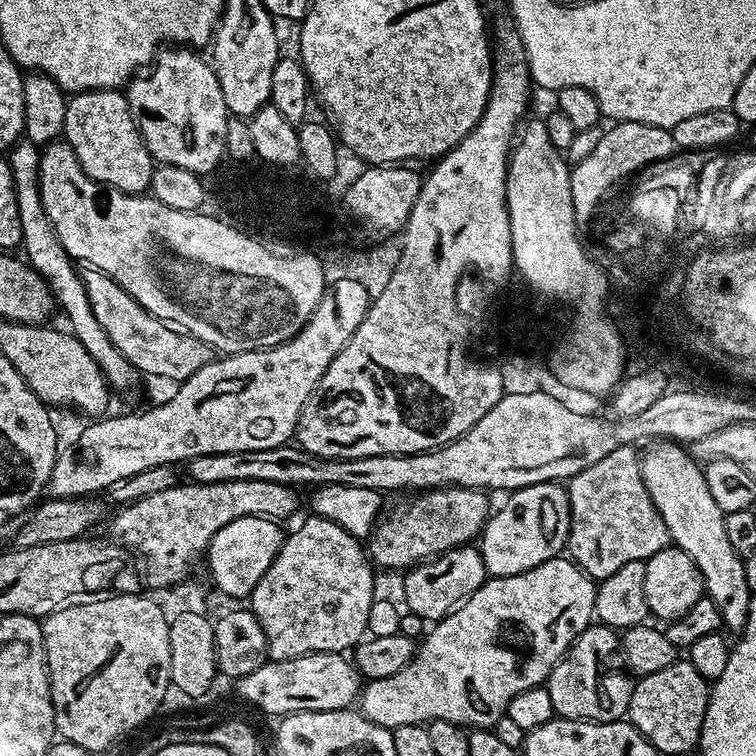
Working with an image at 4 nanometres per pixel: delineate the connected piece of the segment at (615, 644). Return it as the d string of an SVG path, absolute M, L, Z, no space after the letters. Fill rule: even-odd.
M596 622L568 647L568 653L548 675L546 687L559 719L592 720L596 724L605 724L625 719L633 683L633 677L626 671L624 657L620 654L617 629Z

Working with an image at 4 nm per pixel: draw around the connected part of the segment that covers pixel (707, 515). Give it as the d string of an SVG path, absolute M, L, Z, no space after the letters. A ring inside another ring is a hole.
M656 442L652 445L654 445L653 448L646 449L640 456L640 473L646 482L646 490L654 502L658 514L662 514L662 522L666 522L666 530L671 543L675 547L681 548L698 566L704 579L705 593L714 602L714 606L718 606L718 610L722 614L723 627L725 629L743 629L744 623L748 621L748 607L754 599L754 593L747 588L743 559L738 554L734 554L734 546L730 546L730 542L726 538L725 513L718 506L718 502L714 502L714 497L710 494L710 486L706 486L703 467L698 463L697 457L690 454L689 449L679 443Z

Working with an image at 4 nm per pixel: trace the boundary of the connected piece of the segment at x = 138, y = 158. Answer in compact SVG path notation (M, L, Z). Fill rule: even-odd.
M103 88L75 93L66 106L62 136L74 150L82 170L94 183L135 196L151 189L154 161L144 144L128 105L128 97L123 91Z

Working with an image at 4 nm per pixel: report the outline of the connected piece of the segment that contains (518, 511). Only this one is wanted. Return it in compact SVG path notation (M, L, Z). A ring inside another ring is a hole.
M553 482L530 485L513 491L500 509L493 511L478 537L482 562L486 562L489 577L513 576L542 562L552 560L565 551L572 511L568 501L568 490L563 483Z

